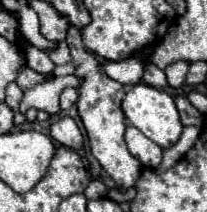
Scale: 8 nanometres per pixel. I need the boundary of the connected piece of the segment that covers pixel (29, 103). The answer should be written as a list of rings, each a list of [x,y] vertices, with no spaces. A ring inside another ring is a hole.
[[[66,75],[66,77],[54,77],[52,81],[44,81],[32,89],[28,89],[24,93],[24,99],[20,103],[20,111],[26,113],[28,107],[36,107],[36,109],[42,109],[46,111],[48,115],[58,115],[62,113],[60,109],[60,103],[58,103],[58,97],[62,93],[64,87],[80,87],[83,82],[83,78],[78,75]]]

